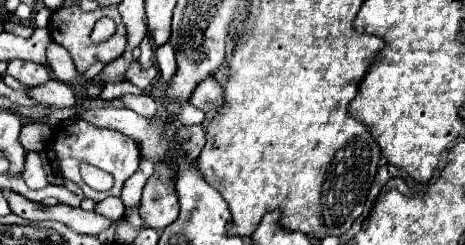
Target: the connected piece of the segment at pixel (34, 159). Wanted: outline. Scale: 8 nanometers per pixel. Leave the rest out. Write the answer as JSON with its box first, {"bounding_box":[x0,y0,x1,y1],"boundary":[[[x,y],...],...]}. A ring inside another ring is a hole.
{"bounding_box":[23,152,47,190],"boundary":[[[29,152],[29,154],[27,154],[23,180],[25,180],[25,184],[27,184],[31,190],[41,190],[41,188],[47,186],[47,174],[45,174],[45,170],[43,170],[39,152]]]}

